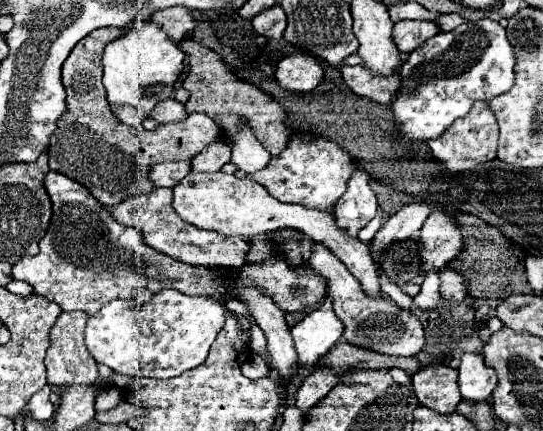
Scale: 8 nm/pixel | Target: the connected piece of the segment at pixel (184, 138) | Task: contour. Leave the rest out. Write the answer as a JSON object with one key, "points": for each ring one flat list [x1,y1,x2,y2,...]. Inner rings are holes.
{"points":[[117,27,97,29,73,47,71,55,63,63,67,111,57,121,57,129,51,135,47,149,49,167,85,185,101,205,115,205,125,195,133,193,133,169,151,169,151,165,163,161,192,160,193,155,199,155,222,134,217,124,204,113,190,114,179,123,160,124,152,131,139,127,131,129,115,117,101,85,101,55,105,45,119,39,123,33,125,29],[188,130,194,130,194,133]]}

